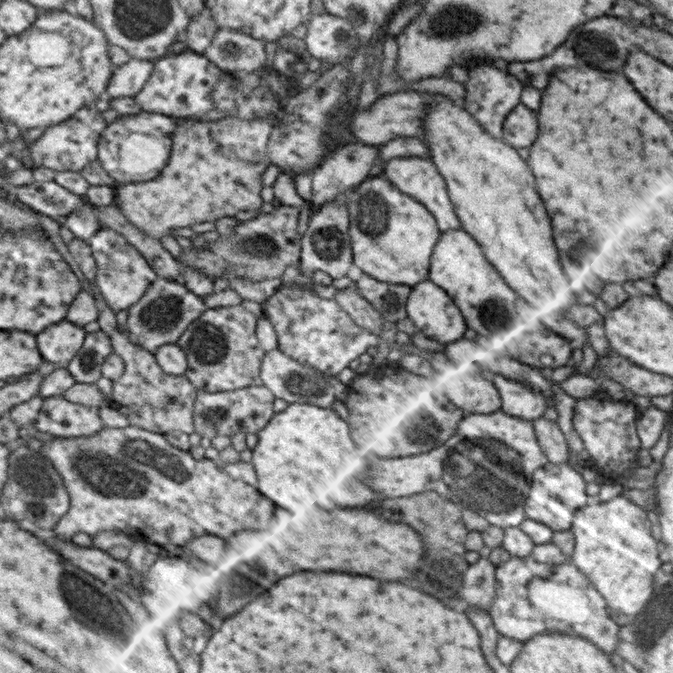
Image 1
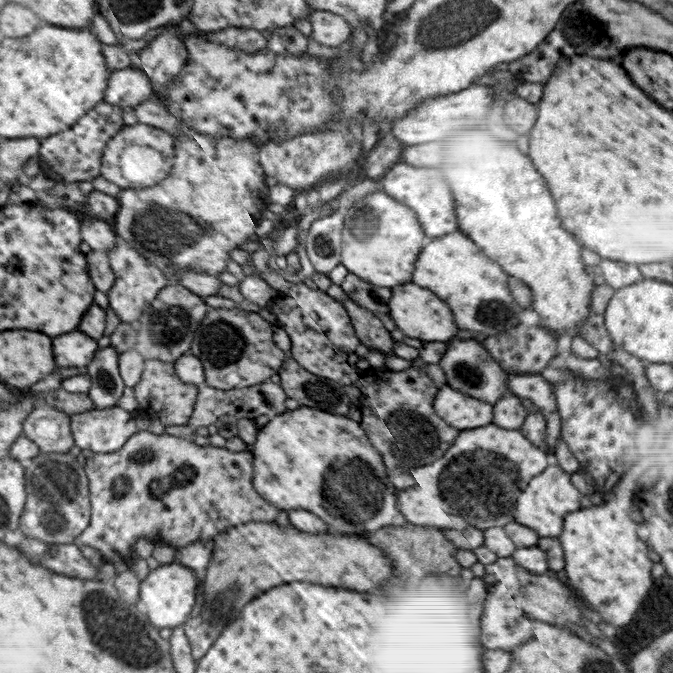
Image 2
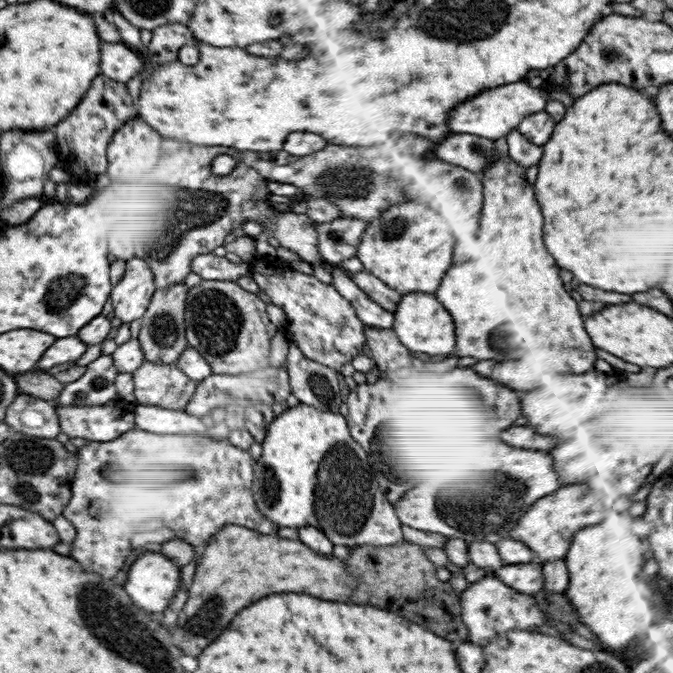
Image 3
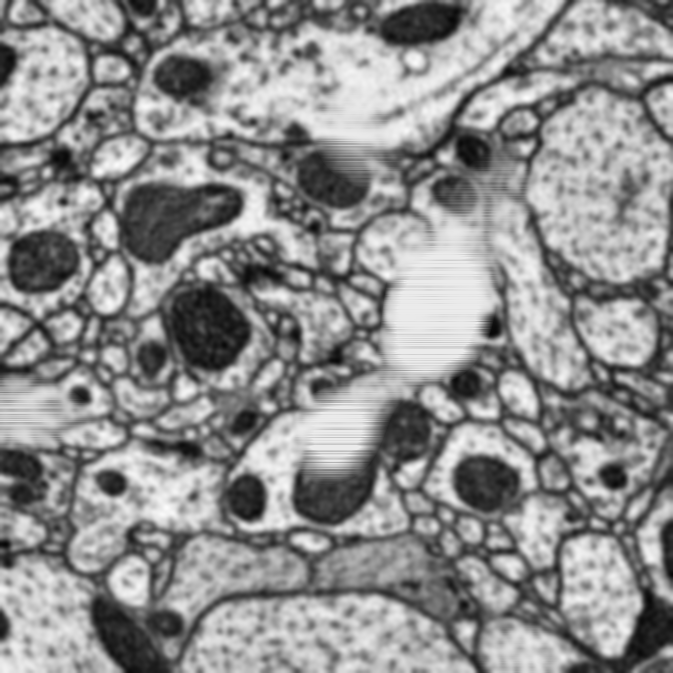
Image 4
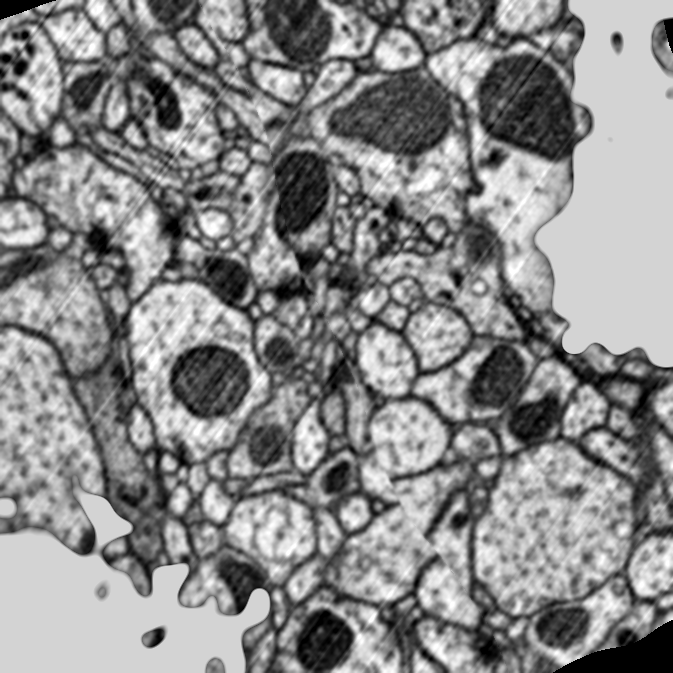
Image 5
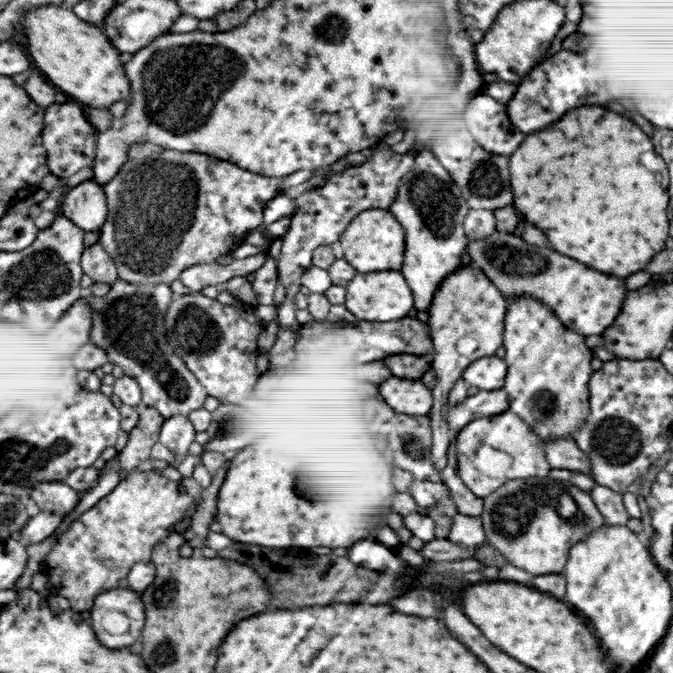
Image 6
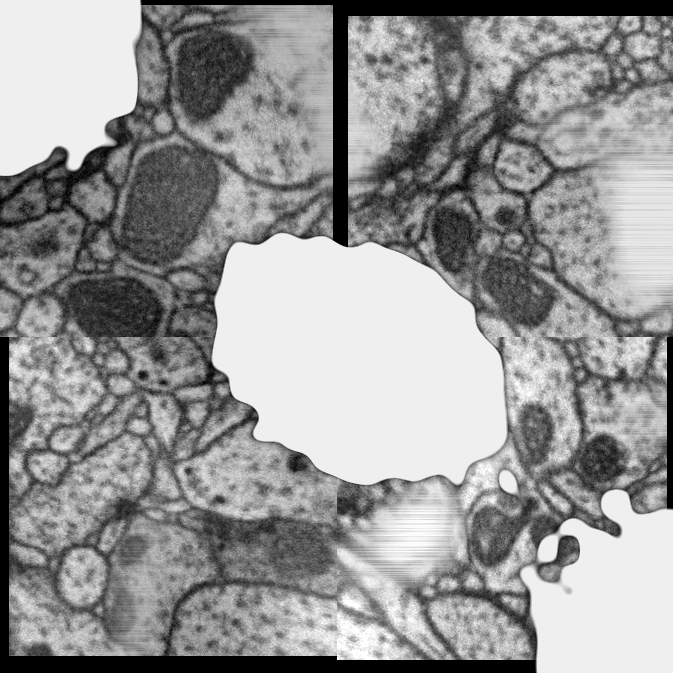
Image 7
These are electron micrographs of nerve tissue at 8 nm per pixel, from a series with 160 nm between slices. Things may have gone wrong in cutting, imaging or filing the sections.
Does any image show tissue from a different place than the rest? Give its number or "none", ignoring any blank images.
none

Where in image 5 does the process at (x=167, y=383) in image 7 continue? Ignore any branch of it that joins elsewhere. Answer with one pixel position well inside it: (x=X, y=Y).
(x=248, y=207)

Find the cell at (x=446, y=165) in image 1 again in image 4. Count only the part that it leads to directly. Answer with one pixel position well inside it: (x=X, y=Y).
(x=538, y=315)

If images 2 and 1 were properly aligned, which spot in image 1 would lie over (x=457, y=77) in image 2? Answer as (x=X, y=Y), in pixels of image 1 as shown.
(x=453, y=77)

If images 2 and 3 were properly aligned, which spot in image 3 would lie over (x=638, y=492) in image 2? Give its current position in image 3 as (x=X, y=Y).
(x=656, y=487)

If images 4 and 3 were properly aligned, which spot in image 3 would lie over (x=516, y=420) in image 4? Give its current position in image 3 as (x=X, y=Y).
(x=527, y=434)

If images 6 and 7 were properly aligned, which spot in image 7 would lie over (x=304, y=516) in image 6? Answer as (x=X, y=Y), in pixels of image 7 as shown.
(x=291, y=494)

